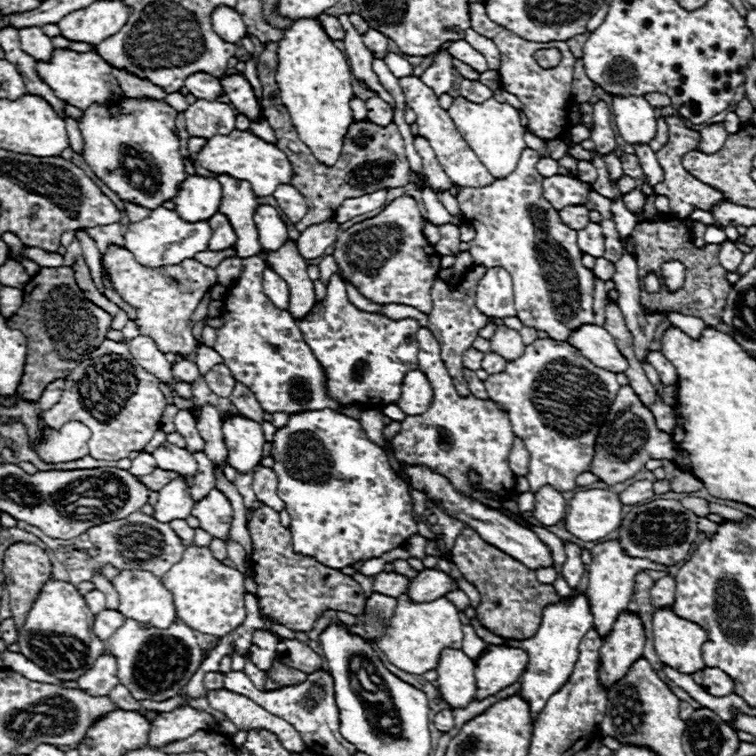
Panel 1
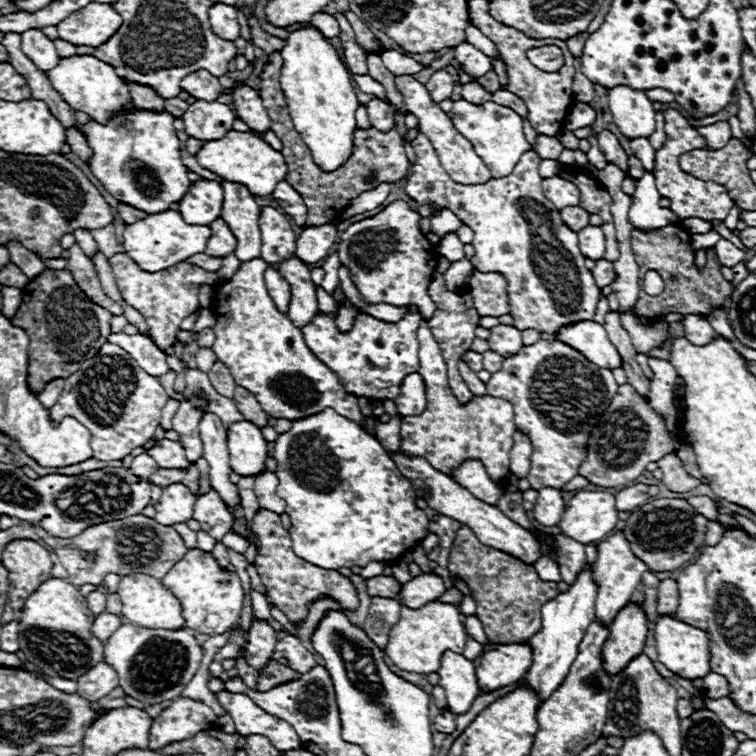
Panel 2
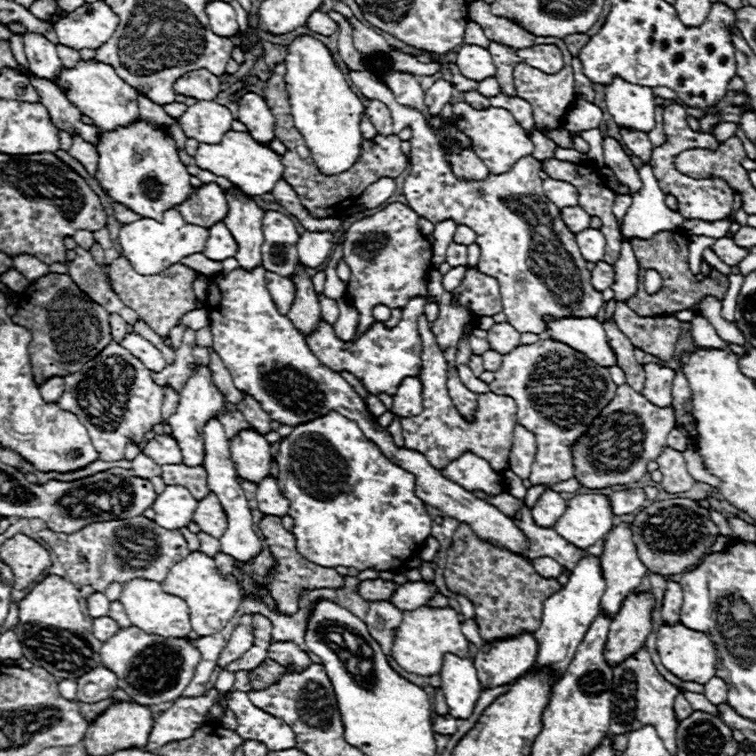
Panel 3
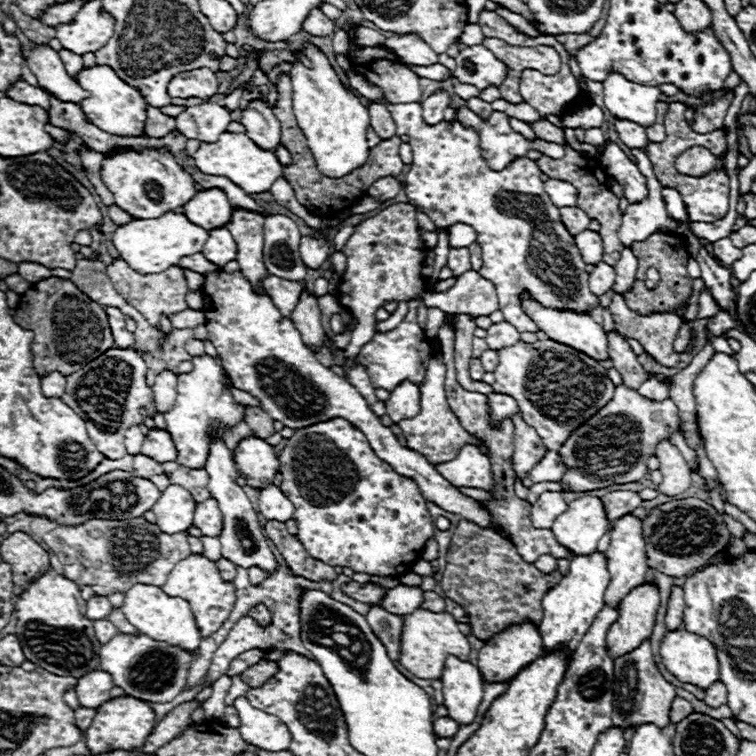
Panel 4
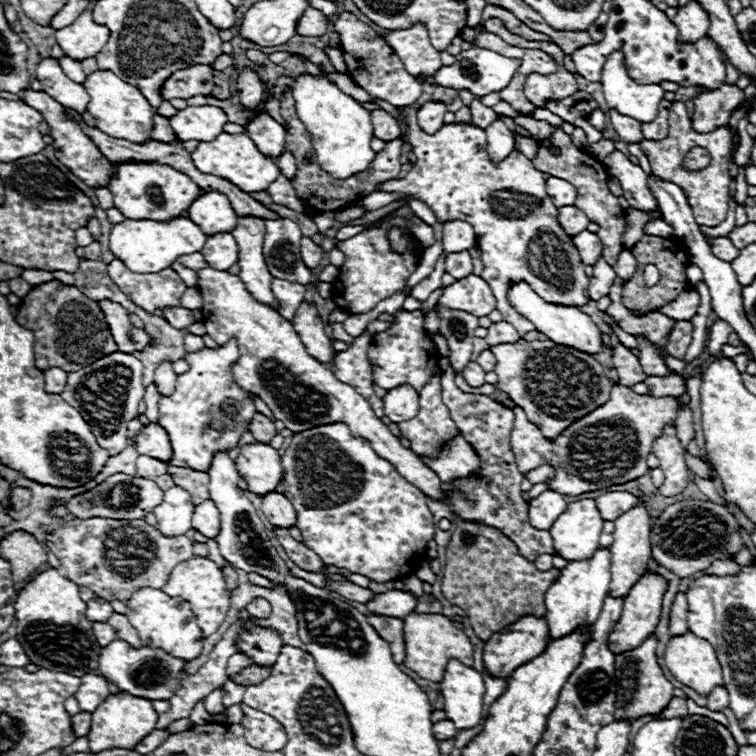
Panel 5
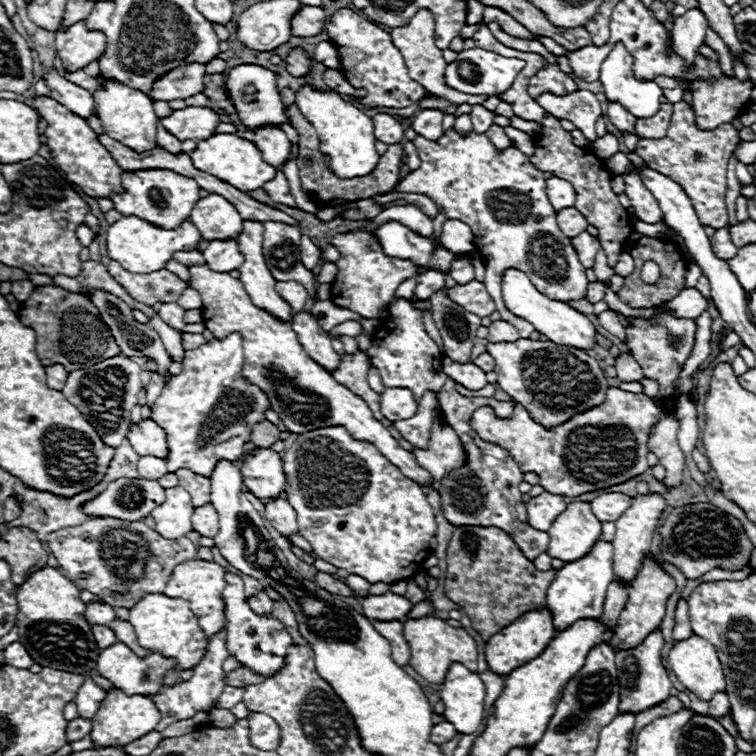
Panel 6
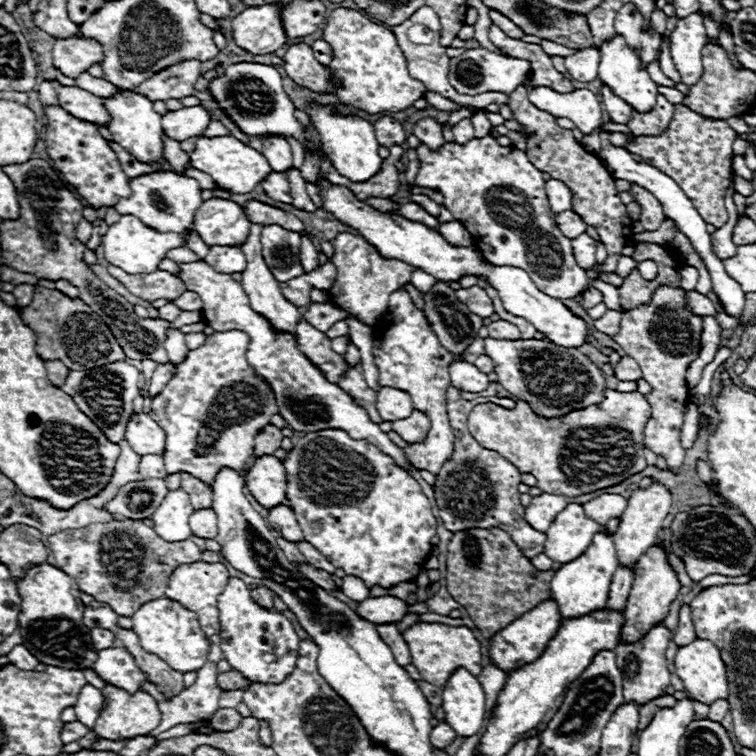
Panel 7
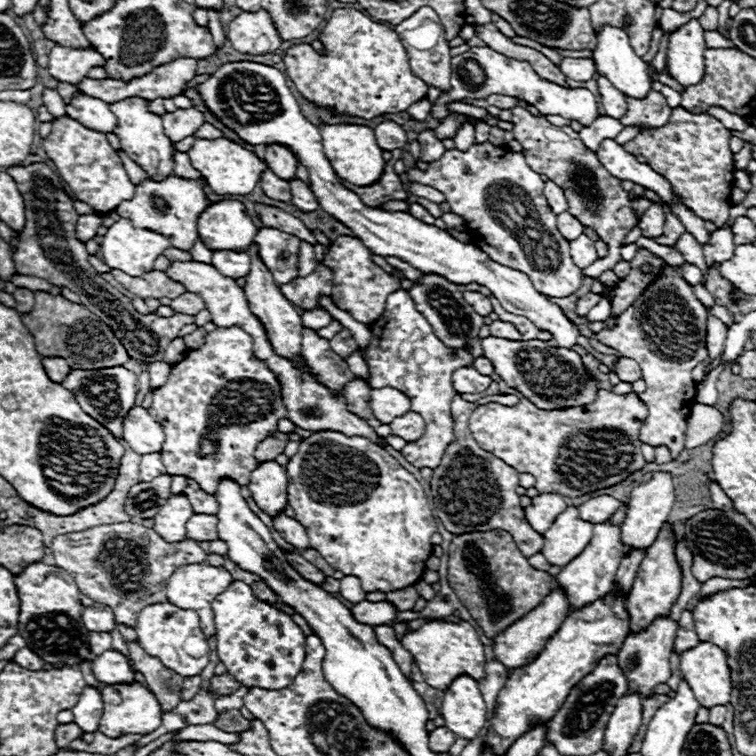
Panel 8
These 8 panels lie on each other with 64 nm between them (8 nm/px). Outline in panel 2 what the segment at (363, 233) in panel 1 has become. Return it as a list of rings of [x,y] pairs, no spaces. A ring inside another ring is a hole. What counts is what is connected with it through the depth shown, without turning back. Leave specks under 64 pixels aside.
[[[396,200],[374,218],[366,218],[344,230],[338,238],[336,254],[340,264],[348,268],[352,282],[366,302],[388,302],[394,306],[414,304],[424,320],[428,320],[436,308],[428,296],[428,286],[440,256],[434,244],[430,244],[422,234],[418,226],[420,218],[422,216],[412,210],[408,202]]]

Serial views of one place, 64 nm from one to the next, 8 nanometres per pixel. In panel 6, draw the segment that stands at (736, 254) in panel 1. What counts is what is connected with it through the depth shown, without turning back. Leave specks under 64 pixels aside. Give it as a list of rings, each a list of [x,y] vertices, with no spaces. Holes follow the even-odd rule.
[[[728,228],[716,230],[716,234],[710,238],[710,242],[712,242],[714,254],[716,254],[718,258],[722,258],[722,260],[730,260],[730,258],[734,258],[734,256],[738,254],[738,248],[736,248],[736,246],[732,244],[732,240],[730,240]]]

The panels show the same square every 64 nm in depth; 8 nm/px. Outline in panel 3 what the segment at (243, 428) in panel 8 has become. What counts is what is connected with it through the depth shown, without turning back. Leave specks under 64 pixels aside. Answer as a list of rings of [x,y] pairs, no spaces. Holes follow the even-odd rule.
[[[196,366],[196,376],[192,376],[180,396],[180,404],[174,412],[174,416],[170,416],[168,424],[172,428],[174,440],[178,440],[178,446],[182,448],[182,456],[184,456],[184,464],[186,466],[200,466],[204,462],[204,440],[202,440],[202,426],[206,424],[206,420],[210,420],[214,416],[216,410],[220,410],[224,406],[222,394],[220,390],[214,386],[212,382],[212,374],[210,368],[206,366]]]

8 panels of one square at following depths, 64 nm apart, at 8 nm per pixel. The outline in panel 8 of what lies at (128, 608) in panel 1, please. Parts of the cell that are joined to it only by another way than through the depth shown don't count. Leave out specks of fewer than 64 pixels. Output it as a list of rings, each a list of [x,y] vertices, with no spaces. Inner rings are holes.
[[[170,602],[160,604],[148,604],[140,610],[136,620],[136,634],[140,640],[140,646],[150,654],[158,656],[162,664],[166,664],[170,670],[186,676],[196,676],[204,670],[208,664],[210,646],[206,636],[200,630],[200,620],[194,610],[182,610]]]

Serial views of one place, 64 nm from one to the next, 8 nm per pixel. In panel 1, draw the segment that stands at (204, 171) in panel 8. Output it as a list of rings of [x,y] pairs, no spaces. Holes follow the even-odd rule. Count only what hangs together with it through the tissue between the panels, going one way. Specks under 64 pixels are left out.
[[[234,130],[228,136],[212,136],[208,138],[206,146],[198,152],[198,164],[214,174],[226,172],[238,180],[246,180],[252,184],[256,196],[272,196],[280,184],[292,184],[292,164],[286,154],[270,142],[254,136],[246,130]]]

